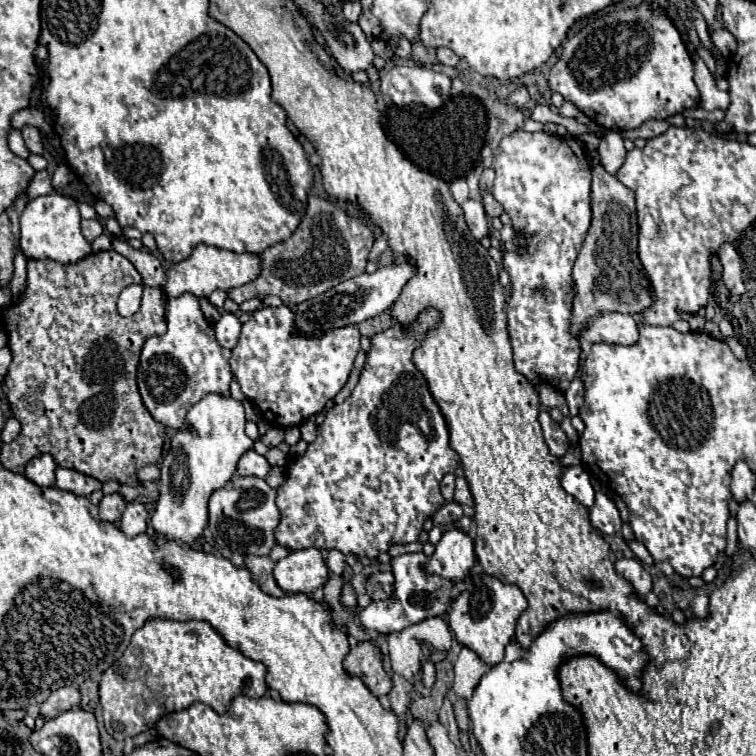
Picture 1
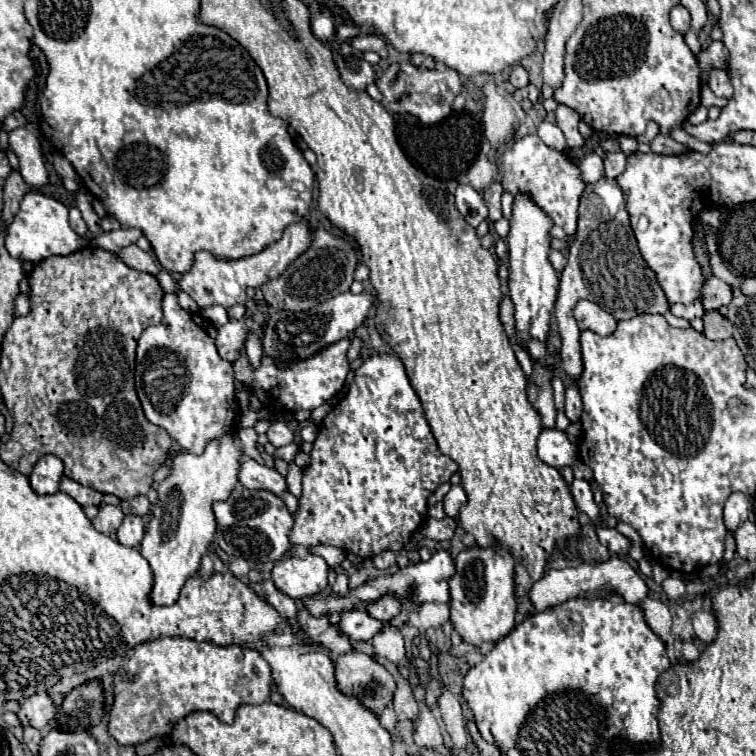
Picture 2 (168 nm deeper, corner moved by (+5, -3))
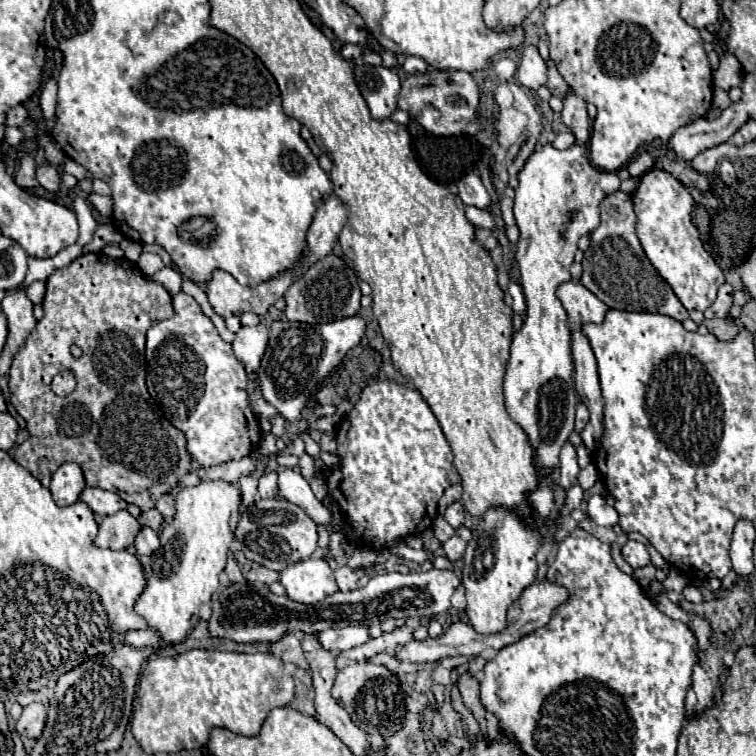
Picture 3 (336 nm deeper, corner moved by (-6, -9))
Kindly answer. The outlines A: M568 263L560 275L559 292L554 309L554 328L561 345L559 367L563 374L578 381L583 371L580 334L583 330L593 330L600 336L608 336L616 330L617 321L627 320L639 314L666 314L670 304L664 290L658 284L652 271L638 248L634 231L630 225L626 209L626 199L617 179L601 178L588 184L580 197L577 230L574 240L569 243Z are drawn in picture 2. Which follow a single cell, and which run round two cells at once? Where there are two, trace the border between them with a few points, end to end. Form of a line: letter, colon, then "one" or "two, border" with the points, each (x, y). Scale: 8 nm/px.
A: two, border (616, 321), (597, 303), (582, 298), (571, 309), (577, 327), (581, 330)

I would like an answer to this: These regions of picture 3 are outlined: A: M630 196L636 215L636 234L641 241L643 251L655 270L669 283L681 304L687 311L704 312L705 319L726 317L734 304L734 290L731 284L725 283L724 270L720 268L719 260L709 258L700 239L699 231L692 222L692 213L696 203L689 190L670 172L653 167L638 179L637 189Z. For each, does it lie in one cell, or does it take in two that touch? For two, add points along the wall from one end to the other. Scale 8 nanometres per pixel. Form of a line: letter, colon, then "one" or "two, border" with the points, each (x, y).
A: two, border (724, 283), (717, 289), (715, 298), (704, 311)

